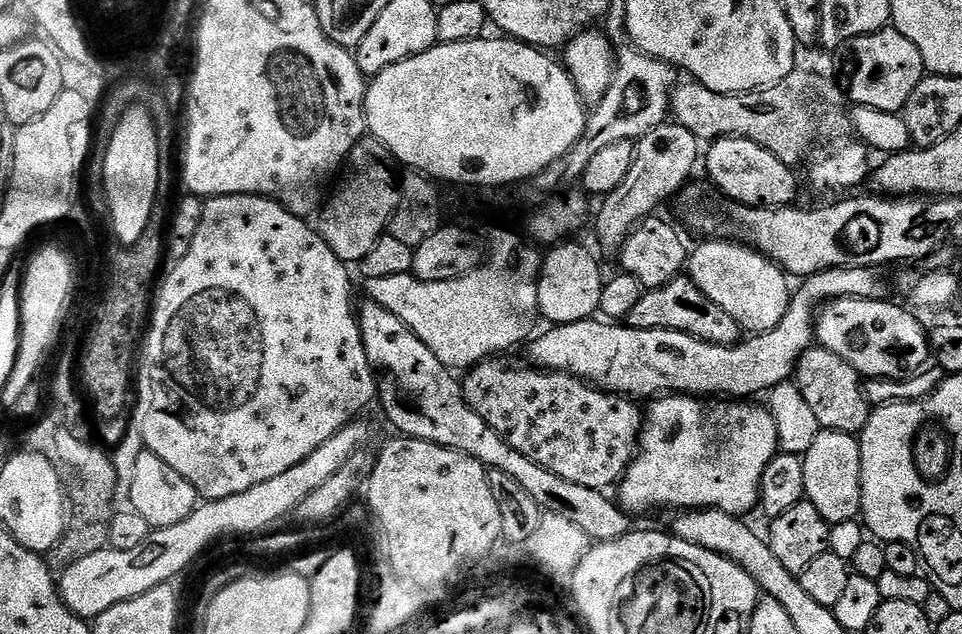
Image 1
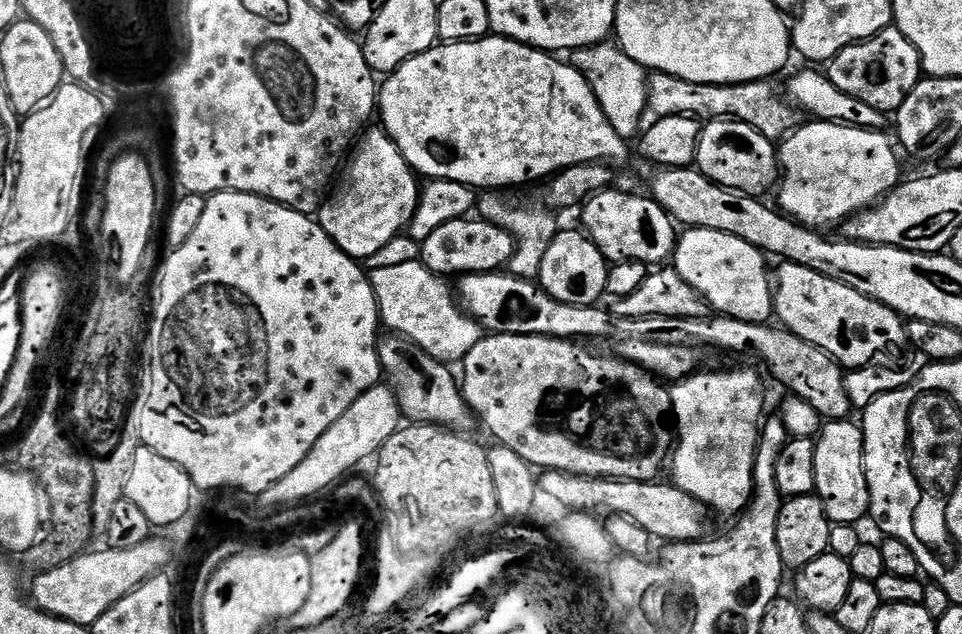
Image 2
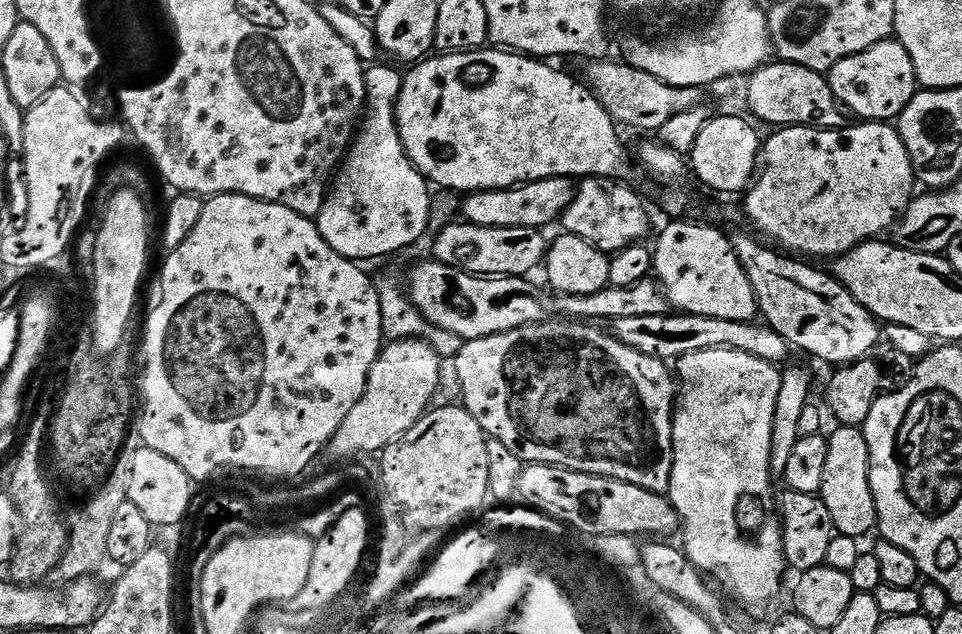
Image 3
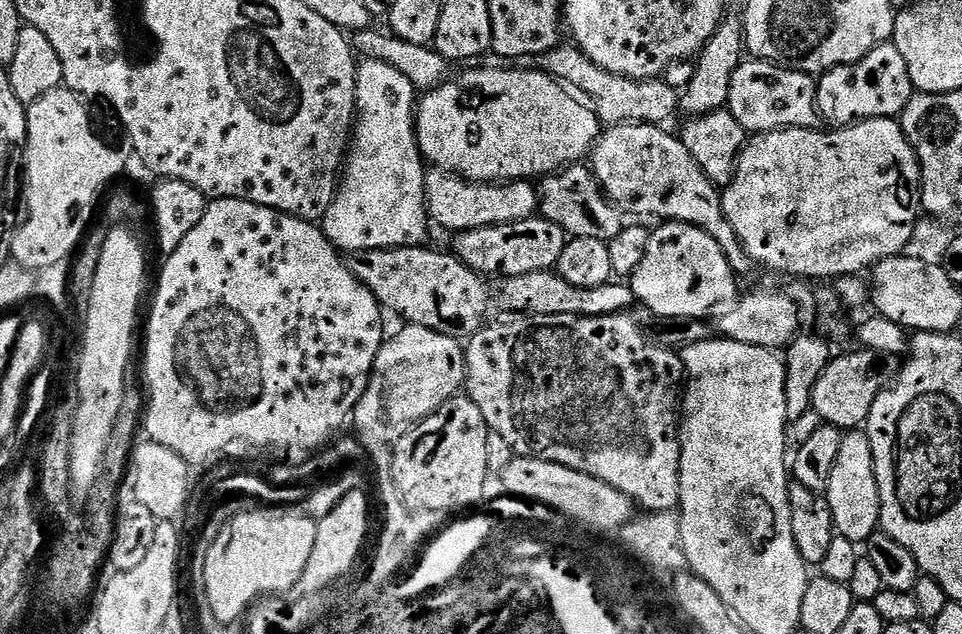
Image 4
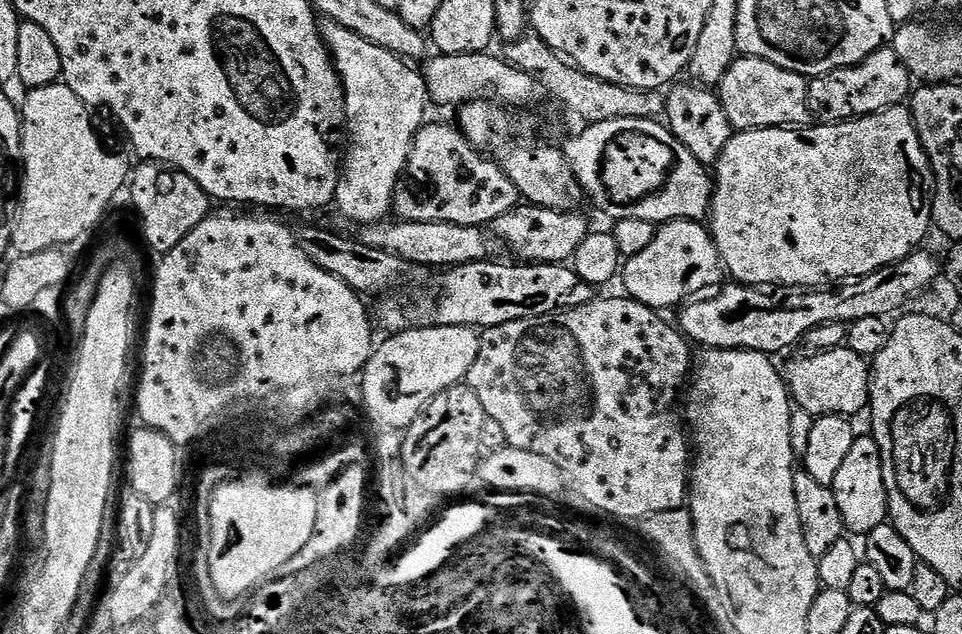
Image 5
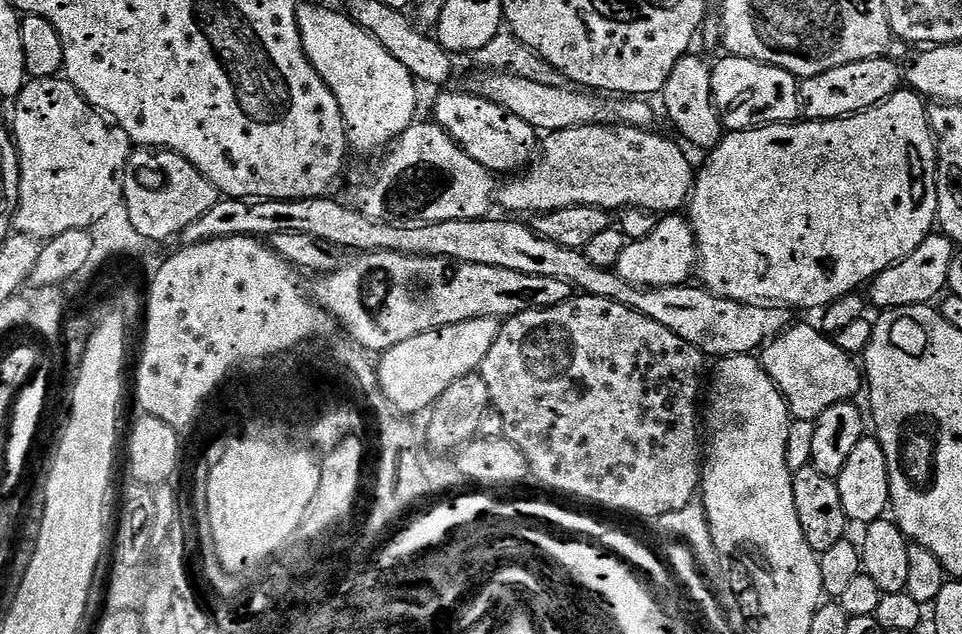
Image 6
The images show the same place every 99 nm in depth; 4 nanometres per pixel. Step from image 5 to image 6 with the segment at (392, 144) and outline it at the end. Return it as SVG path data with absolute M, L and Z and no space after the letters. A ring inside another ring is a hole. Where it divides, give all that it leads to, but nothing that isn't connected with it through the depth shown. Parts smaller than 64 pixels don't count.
M300 2L296 6L296 21L306 58L330 86L334 98L338 98L349 149L377 153L387 149L417 119L418 82L410 70L378 38L354 23L351 15Z

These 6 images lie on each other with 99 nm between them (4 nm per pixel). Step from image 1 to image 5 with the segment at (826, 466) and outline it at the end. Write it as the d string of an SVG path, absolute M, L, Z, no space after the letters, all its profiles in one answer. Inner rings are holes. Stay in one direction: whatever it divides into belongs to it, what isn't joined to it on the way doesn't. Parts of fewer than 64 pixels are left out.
M871 434L857 435L847 457L838 469L831 486L834 498L838 498L838 510L842 510L842 522L849 533L857 532L860 538L870 530L882 526L889 519L886 478L882 478L882 454L878 442Z

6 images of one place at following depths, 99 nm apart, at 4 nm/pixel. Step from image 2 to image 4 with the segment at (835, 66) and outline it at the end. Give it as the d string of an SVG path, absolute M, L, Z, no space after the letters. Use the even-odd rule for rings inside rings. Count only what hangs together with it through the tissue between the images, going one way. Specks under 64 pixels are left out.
M879 44L866 58L843 64L823 73L816 82L816 108L825 125L847 128L862 120L887 120L899 117L914 95L906 58L898 54L896 45Z

